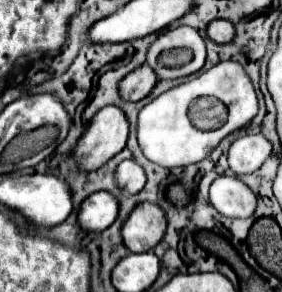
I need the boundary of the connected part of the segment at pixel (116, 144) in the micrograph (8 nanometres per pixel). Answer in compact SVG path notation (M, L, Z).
M116 105L100 109L74 149L78 167L88 171L102 167L108 159L124 149L128 141L128 129L130 123L122 109Z

